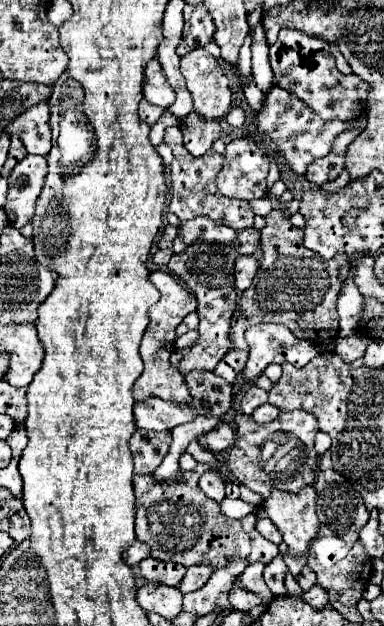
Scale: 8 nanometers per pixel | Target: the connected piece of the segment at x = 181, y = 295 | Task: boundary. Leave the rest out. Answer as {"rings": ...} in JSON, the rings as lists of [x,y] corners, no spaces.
{"rings":[[[154,271],[154,273],[150,273],[150,281],[160,291],[160,301],[156,305],[152,305],[148,311],[150,321],[148,321],[148,327],[146,327],[146,333],[144,333],[144,339],[140,345],[144,373],[140,375],[140,379],[134,385],[134,399],[146,401],[150,397],[158,397],[158,399],[164,399],[170,403],[192,403],[192,397],[186,387],[184,377],[180,375],[178,369],[174,369],[170,365],[170,355],[175,349],[176,327],[188,313],[196,311],[196,299],[170,273]]]}

